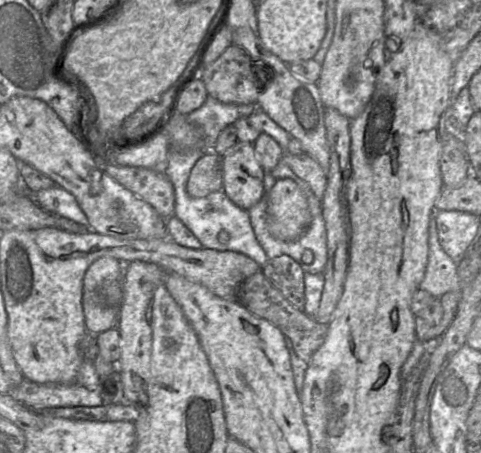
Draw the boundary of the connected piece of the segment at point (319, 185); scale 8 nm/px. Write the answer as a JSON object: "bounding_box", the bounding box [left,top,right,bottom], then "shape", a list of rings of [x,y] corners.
{"bounding_box":[282,151,327,201],"shape":[[[284,151],[282,158],[292,172],[309,185],[315,197],[322,201],[327,179],[319,163],[305,153],[301,155],[292,155]]]}

